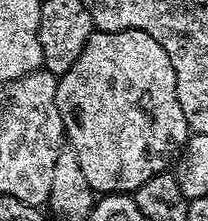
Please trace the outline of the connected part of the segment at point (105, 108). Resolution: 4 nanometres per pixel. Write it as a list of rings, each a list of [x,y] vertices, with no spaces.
[[[128,29],[118,33],[95,31],[91,34],[83,47],[83,52],[79,54],[79,59],[75,59],[75,63],[71,63],[69,70],[60,74],[57,82],[57,106],[59,107],[59,115],[65,124],[68,148],[78,159],[79,165],[83,169],[84,178],[87,179],[90,188],[97,195],[107,193],[132,195],[136,193],[139,187],[143,187],[143,183],[147,183],[147,179],[151,179],[157,173],[164,173],[170,168],[171,162],[178,156],[182,146],[191,136],[189,124],[183,115],[183,107],[179,107],[175,67],[171,67],[171,59],[167,59],[167,51],[163,51],[163,47],[159,43],[155,43],[155,39],[151,39],[151,35],[147,35],[143,31]]]

